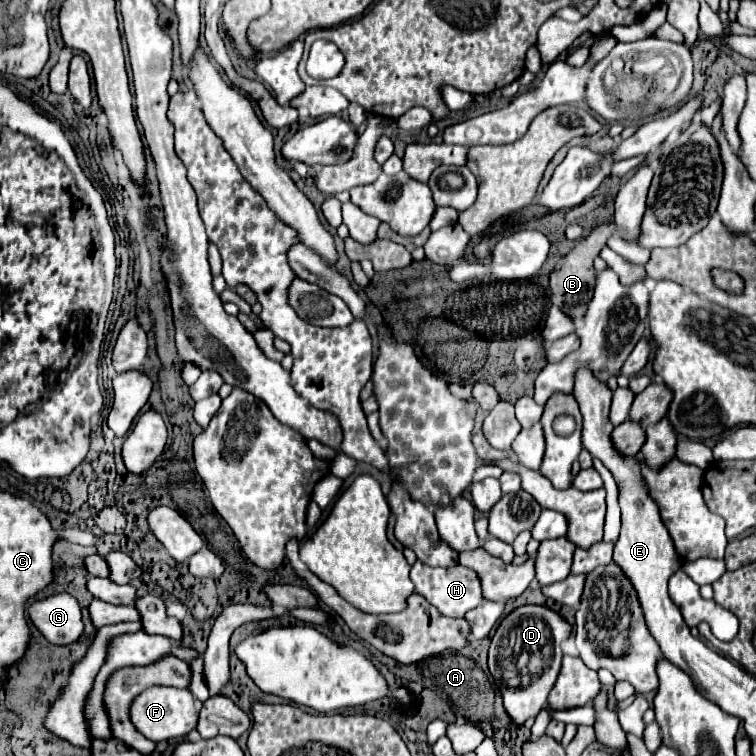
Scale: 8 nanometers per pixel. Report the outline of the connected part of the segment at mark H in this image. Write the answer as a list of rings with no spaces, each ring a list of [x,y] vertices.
[[[417,560],[411,568],[411,580],[415,584],[415,590],[419,594],[423,594],[445,616],[465,616],[469,610],[473,610],[475,606],[479,606],[485,600],[483,592],[481,592],[479,574],[473,572],[473,568],[467,568],[461,564],[455,564],[449,568],[433,568],[433,566]]]

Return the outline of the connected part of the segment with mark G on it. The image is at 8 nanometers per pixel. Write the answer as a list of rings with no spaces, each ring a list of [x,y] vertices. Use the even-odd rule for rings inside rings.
[[[69,594],[35,600],[29,606],[29,618],[51,644],[71,644],[83,632],[79,604]]]

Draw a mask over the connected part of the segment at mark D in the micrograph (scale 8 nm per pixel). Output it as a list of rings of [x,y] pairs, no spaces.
[[[521,606],[513,610],[509,616],[503,618],[501,626],[497,628],[495,636],[491,638],[491,648],[489,648],[489,672],[503,696],[503,706],[505,712],[509,714],[511,722],[521,726],[527,718],[537,716],[541,708],[547,702],[547,694],[553,688],[557,680],[557,672],[561,668],[561,642],[567,640],[571,634],[571,626],[553,610],[545,606]]]

